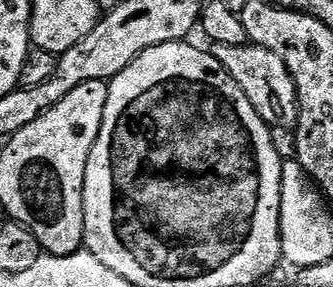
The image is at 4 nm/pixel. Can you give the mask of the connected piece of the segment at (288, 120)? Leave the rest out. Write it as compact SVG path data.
M215 45L216 60L228 70L230 77L238 81L242 93L246 93L250 105L264 118L269 127L295 128L300 120L300 105L296 102L296 86L278 53L270 53L270 49L249 45L247 47L227 47Z

